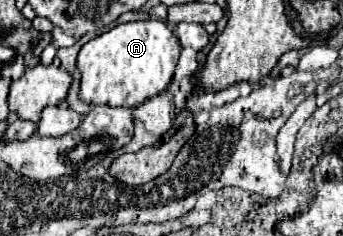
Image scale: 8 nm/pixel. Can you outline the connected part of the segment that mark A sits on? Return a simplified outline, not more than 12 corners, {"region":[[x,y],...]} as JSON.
{"region":[[164,21],[122,23],[78,53],[80,99],[138,107],[172,81]]}

